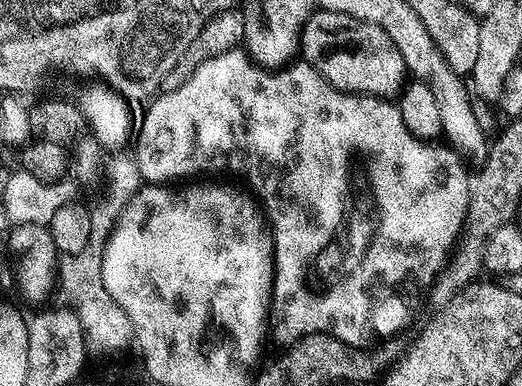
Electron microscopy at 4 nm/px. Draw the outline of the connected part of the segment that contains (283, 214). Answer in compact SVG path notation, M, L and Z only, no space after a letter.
M243 47L232 48L226 54L218 54L218 58L202 62L202 66L198 66L194 74L190 74L190 78L182 82L182 86L178 86L178 90L161 91L145 108L148 109L144 112L144 121L141 124L139 121L138 131L134 136L134 161L141 170L144 182L164 186L172 182L168 180L183 181L185 178L199 177L196 176L199 172L224 172L229 168L234 175L248 179L247 187L266 209L266 219L272 229L272 242L276 246L270 316L274 321L274 328L276 324L278 335L289 336L289 341L295 342L315 332L326 332L355 348L368 348L380 342L375 340L392 336L411 322L412 307L415 306L420 291L433 287L434 279L444 267L466 218L470 176L469 173L464 173L465 165L451 147L436 148L440 146L420 141L410 134L410 130L406 130L406 122L402 122L399 107L387 99L339 92L333 84L326 83L318 69L307 62L293 63L283 72L263 70L252 64L251 57Z

